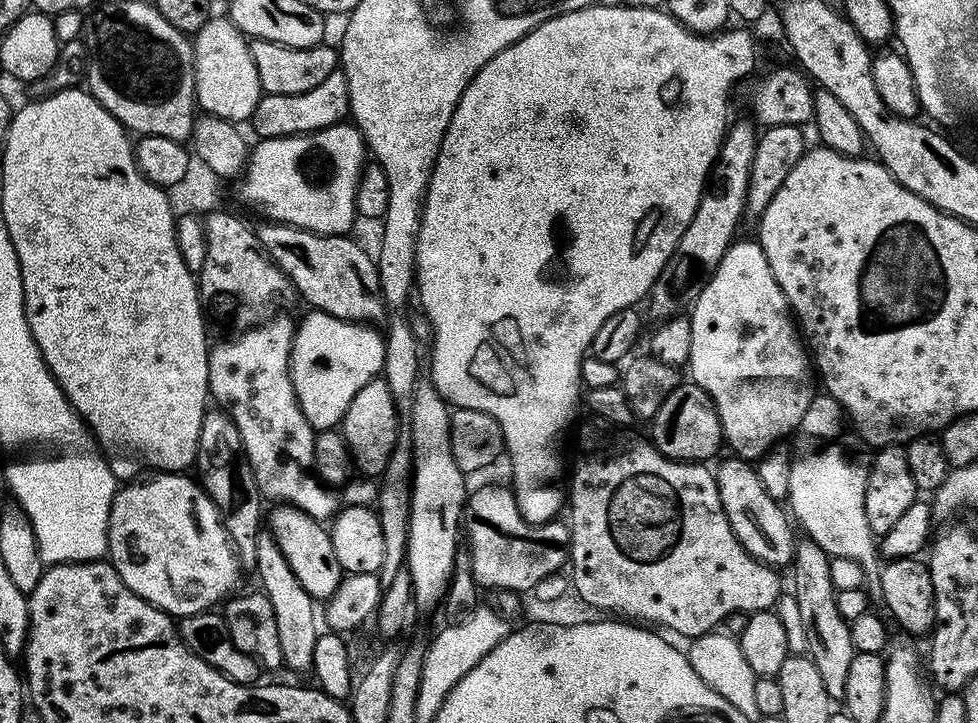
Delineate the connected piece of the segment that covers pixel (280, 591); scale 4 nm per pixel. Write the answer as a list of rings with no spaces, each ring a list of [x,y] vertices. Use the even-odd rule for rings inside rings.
[[[271,531],[260,532],[254,575],[260,579],[259,587],[266,594],[266,598],[270,598],[270,606],[274,609],[274,619],[278,622],[278,642],[282,645],[284,664],[292,668],[311,669],[318,635],[318,629],[316,629],[318,608],[312,596],[306,594],[306,590],[302,590],[302,582],[294,578],[294,570],[290,570],[290,562],[286,562],[282,550],[278,550],[278,542]]]

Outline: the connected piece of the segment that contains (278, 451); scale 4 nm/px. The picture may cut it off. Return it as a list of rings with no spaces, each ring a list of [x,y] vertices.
[[[273,315],[256,325],[239,333],[240,348],[213,347],[208,354],[208,378],[210,392],[215,403],[227,411],[228,417],[240,425],[244,451],[248,454],[248,461],[252,473],[256,475],[256,485],[261,493],[268,496],[272,502],[289,504],[302,510],[310,518],[321,522],[331,521],[341,507],[342,501],[335,496],[331,487],[321,484],[312,470],[312,455],[314,454],[314,438],[316,432],[306,422],[306,414],[296,401],[292,389],[292,379],[288,373],[288,356],[292,353],[292,333],[294,322],[286,316]]]

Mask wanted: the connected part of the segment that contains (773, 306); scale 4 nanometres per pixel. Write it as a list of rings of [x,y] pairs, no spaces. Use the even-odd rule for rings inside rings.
[[[740,238],[729,246],[722,258],[722,262],[718,262],[714,274],[705,282],[700,295],[696,297],[694,303],[691,305],[690,319],[692,321],[692,329],[690,330],[690,358],[688,359],[686,368],[687,371],[692,371],[692,376],[690,376],[691,383],[702,386],[702,390],[706,390],[706,394],[714,402],[716,413],[720,419],[720,425],[724,431],[727,447],[732,447],[736,451],[733,453],[739,459],[755,462],[763,456],[767,448],[772,447],[777,442],[783,441],[785,438],[788,438],[791,432],[793,435],[799,429],[802,422],[802,414],[806,414],[806,406],[810,406],[814,395],[814,389],[812,389],[812,380],[814,384],[814,365],[809,353],[806,351],[806,345],[801,333],[798,331],[798,325],[792,315],[792,310],[788,307],[788,300],[782,294],[782,290],[770,270],[770,262],[766,262],[766,254],[759,242],[755,239],[743,240],[743,238]]]

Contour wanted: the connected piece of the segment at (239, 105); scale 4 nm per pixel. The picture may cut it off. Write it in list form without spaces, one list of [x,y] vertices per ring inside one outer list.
[[[211,18],[194,36],[196,102],[207,115],[233,122],[247,121],[260,101],[258,70],[248,49],[249,41],[227,18]]]

